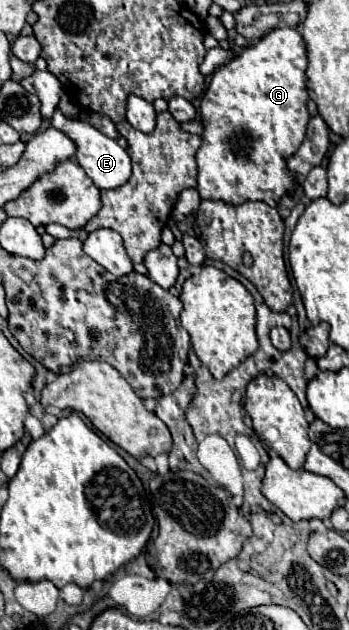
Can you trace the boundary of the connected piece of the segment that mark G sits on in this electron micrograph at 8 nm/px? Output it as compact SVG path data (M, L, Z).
M280 27L280 29L272 29L270 33L266 33L258 43L244 47L244 51L238 57L234 57L230 63L218 67L212 73L210 85L208 85L202 101L200 101L200 121L202 121L204 131L202 131L202 145L196 151L196 163L198 163L198 187L196 189L198 189L202 199L224 201L226 205L242 205L244 201L262 201L270 207L276 207L284 197L294 195L294 191L296 191L296 173L288 167L288 159L292 159L294 153L298 151L298 147L302 145L304 135L306 135L306 127L308 127L308 121L310 121L310 113L306 109L306 99L308 99L306 77L304 77L306 65L308 65L308 55L306 55L306 43L300 35L300 29L298 27Z

